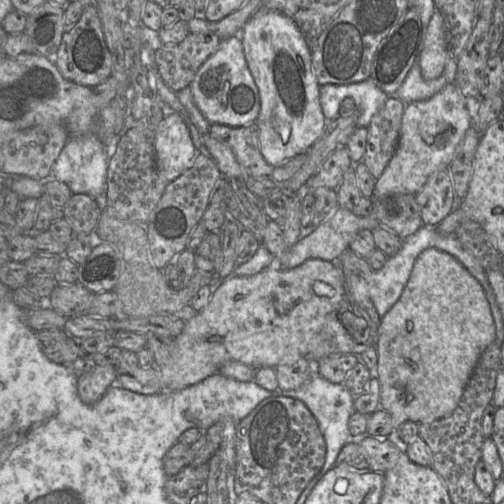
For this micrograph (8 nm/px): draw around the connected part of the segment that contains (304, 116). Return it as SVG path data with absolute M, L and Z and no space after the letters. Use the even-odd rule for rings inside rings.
M260 8L245 23L240 31L244 56L254 82L258 88L260 110L256 119L261 155L272 167L283 159L291 159L308 151L322 135L326 126L321 105L320 85L312 68L311 52L295 22L287 15Z

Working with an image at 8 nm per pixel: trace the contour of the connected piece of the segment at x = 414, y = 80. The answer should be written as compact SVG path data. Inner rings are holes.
M418 53L405 80L396 91L395 96L405 104L427 100L441 91L446 84L447 81L443 75L434 80L423 79L420 71Z

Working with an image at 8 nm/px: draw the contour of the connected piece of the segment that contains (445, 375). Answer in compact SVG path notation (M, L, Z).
M428 248L423 251L415 261L412 273L408 283L403 290L399 300L393 307L381 317L378 327L378 341L376 350L378 355L377 367L373 374L377 375L380 383L380 406L383 410L390 413L393 421L393 432L391 433L394 440L397 440L398 428L408 420L416 423L430 423L434 420L450 415L463 394L463 391L474 371L474 368L483 353L483 351L495 341L496 328L491 313L489 302L486 298L484 289L478 280L452 255L443 252L437 248Z

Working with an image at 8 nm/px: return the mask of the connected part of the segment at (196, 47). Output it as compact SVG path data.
M191 33L177 44L163 44L154 51L154 64L161 79L177 92L192 82L200 66L218 48L221 39L214 33Z

